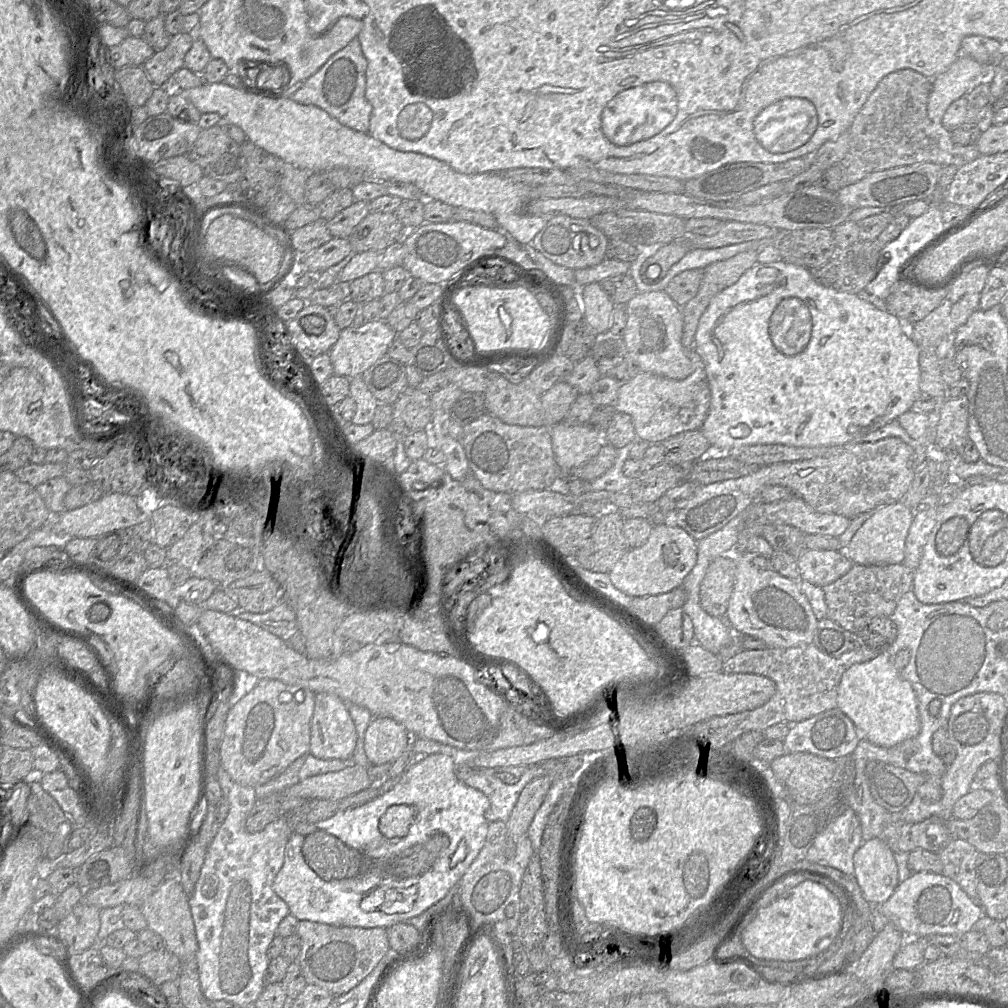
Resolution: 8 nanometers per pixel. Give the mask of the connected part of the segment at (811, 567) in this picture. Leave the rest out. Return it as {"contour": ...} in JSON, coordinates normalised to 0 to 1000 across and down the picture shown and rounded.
{"contour":[[[799,546],[792,554],[795,574],[814,583],[841,568],[846,561],[838,546]]]}

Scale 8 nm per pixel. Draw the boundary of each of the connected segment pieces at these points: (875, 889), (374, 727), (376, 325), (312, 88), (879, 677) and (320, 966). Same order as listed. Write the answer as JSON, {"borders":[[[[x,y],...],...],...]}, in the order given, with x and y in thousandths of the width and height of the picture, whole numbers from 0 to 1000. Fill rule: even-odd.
{"borders":[[[[874,832],[856,834],[846,849],[847,869],[857,892],[876,897],[892,877],[888,846]]],[[[371,711],[362,725],[361,745],[368,759],[390,757],[407,737],[408,728],[387,711]]],[[[364,318],[358,324],[345,324],[337,327],[333,340],[326,347],[325,352],[330,364],[330,371],[346,376],[357,374],[373,358],[384,351],[387,341],[393,336],[393,330],[382,318]]],[[[355,38],[348,40],[340,49],[329,55],[321,64],[304,78],[290,99],[312,104],[323,110],[339,124],[359,132],[365,132],[369,104],[363,97],[364,59],[360,55]]],[[[880,647],[874,648],[862,656],[846,659],[836,668],[831,681],[830,702],[844,713],[849,722],[857,727],[858,733],[871,740],[888,740],[910,730],[914,723],[908,686],[904,679],[894,672],[893,666],[888,663]]],[[[299,913],[295,925],[299,943],[294,954],[305,976],[317,978],[330,988],[344,985],[355,977],[384,946],[388,945],[383,921],[330,919]]]]}

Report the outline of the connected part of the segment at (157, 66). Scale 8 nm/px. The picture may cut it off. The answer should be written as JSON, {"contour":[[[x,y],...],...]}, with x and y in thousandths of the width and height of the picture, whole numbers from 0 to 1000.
{"contour":[[[178,32],[169,37],[165,47],[154,51],[142,67],[154,86],[170,85],[173,72],[183,66],[183,59],[193,39],[192,33]]]}

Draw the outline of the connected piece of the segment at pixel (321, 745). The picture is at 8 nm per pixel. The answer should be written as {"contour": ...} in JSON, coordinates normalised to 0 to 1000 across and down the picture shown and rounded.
{"contour":[[[313,688],[307,747],[316,753],[347,754],[353,734],[344,698],[331,688]]]}

